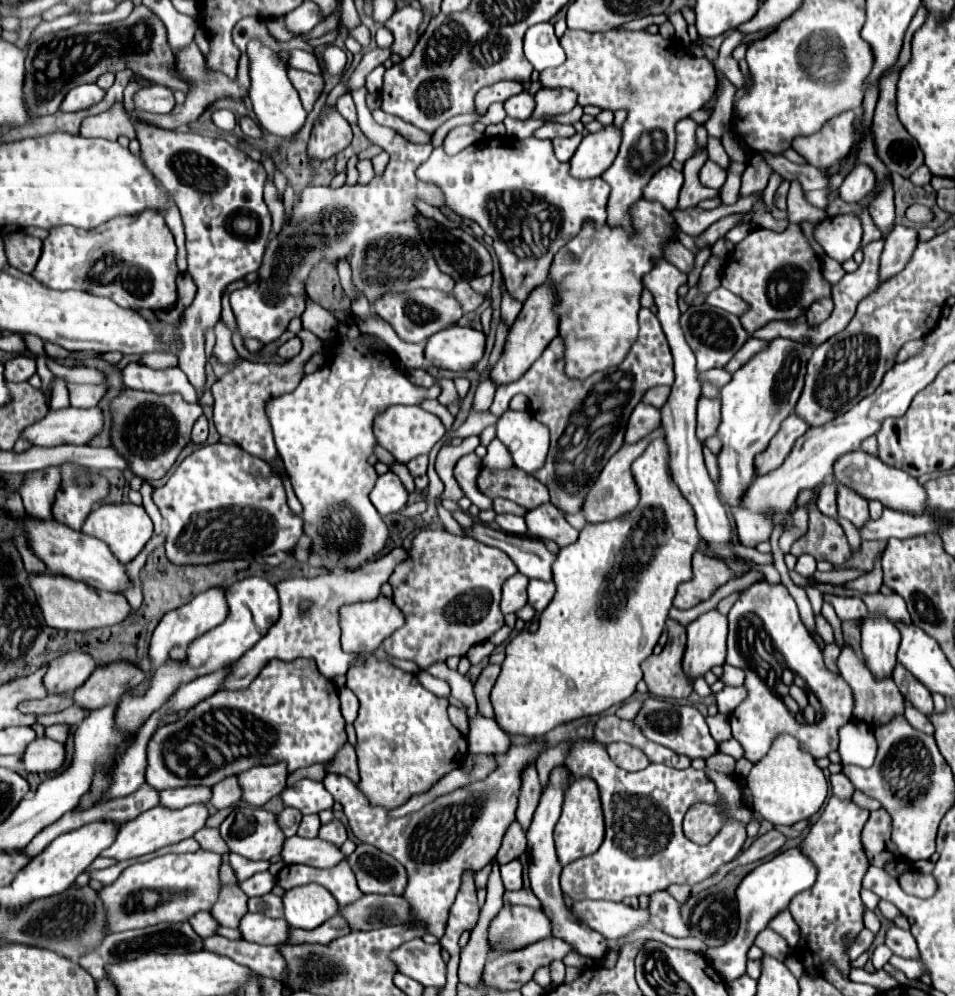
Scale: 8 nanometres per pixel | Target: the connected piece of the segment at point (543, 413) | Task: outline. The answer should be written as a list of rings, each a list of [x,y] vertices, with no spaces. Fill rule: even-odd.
[[[640,308],[638,322],[638,338],[632,342],[632,348],[622,360],[622,364],[612,368],[610,374],[596,372],[586,380],[570,380],[570,376],[566,376],[564,372],[564,338],[556,336],[520,380],[502,384],[496,390],[492,406],[508,406],[512,400],[512,392],[522,392],[530,400],[532,416],[550,428],[552,442],[546,464],[532,476],[536,476],[548,486],[552,504],[558,506],[562,512],[580,512],[584,496],[596,482],[596,476],[602,472],[604,464],[612,458],[612,454],[622,448],[624,428],[628,420],[626,404],[628,414],[632,414],[634,406],[640,402],[642,394],[648,388],[660,384],[670,386],[674,382],[672,354],[662,332],[660,320],[648,308]]]

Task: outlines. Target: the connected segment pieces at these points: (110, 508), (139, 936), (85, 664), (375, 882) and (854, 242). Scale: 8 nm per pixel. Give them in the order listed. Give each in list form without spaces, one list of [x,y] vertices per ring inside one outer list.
[[[100,504],[96,510],[90,512],[88,520],[82,526],[82,532],[94,538],[104,540],[110,550],[116,554],[116,558],[124,564],[132,562],[144,548],[144,544],[150,540],[152,536],[152,520],[146,514],[146,510],[142,506],[136,504]]]
[[[160,922],[154,926],[146,926],[140,930],[126,930],[124,938],[104,938],[102,944],[90,952],[86,952],[78,964],[90,972],[90,976],[94,976],[96,980],[102,980],[106,966],[108,964],[118,964],[118,962],[126,962],[126,960],[136,960],[136,956],[142,954],[180,954],[180,952],[198,952],[202,950],[202,938],[192,930],[192,926],[188,922],[176,922],[176,924],[168,924],[168,922]]]
[[[68,652],[48,666],[48,672],[44,674],[44,688],[48,694],[54,692],[74,692],[88,680],[88,676],[94,672],[96,664],[88,654],[82,652]]]
[[[370,844],[358,848],[346,858],[356,874],[358,888],[364,894],[402,894],[406,888],[406,870],[392,856]]]
[[[844,214],[824,218],[816,226],[816,240],[824,248],[826,256],[846,262],[860,248],[862,220],[858,214]]]

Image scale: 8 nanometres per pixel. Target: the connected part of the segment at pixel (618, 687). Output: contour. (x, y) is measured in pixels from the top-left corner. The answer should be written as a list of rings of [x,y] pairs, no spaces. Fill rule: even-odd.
[[[666,438],[652,440],[650,446],[644,450],[644,454],[638,456],[632,462],[632,478],[634,478],[634,482],[638,486],[638,492],[640,492],[638,506],[632,512],[628,512],[626,516],[622,516],[622,518],[616,518],[616,520],[610,520],[610,522],[592,524],[592,526],[584,526],[580,530],[578,540],[558,552],[556,562],[552,564],[556,594],[554,594],[552,604],[546,608],[552,614],[546,614],[544,612],[540,616],[538,632],[534,632],[534,634],[532,632],[520,632],[506,646],[506,658],[502,662],[502,672],[498,676],[498,682],[496,682],[494,690],[492,690],[492,694],[490,694],[492,704],[494,704],[494,712],[496,712],[496,722],[498,722],[498,726],[504,732],[524,734],[524,736],[542,736],[542,734],[546,734],[548,730],[552,730],[554,726],[558,726],[562,722],[570,722],[570,720],[576,720],[576,718],[582,718],[582,716],[602,714],[610,706],[628,700],[636,692],[636,684],[642,680],[642,668],[640,668],[640,664],[642,664],[644,658],[648,658],[652,654],[652,648],[658,644],[658,638],[660,638],[660,634],[666,628],[668,612],[672,608],[672,600],[674,600],[674,596],[678,592],[678,586],[682,582],[692,580],[692,556],[694,556],[694,552],[700,546],[700,532],[696,528],[696,516],[692,512],[692,506],[688,504],[688,500],[684,500],[682,492],[678,490],[678,486],[672,480],[672,474],[668,470],[668,442],[666,442]],[[634,532],[648,532],[648,534],[640,542],[634,544],[634,540],[632,540],[632,534]]]

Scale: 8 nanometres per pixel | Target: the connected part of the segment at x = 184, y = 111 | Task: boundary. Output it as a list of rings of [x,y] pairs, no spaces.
[[[192,42],[188,48],[184,48],[182,52],[178,52],[176,68],[178,68],[178,72],[186,78],[186,82],[188,82],[188,86],[190,86],[184,104],[176,104],[174,110],[168,112],[168,114],[164,114],[164,116],[146,114],[146,112],[138,112],[138,110],[136,110],[136,112],[126,112],[132,122],[134,122],[134,120],[140,120],[140,122],[148,122],[148,124],[152,124],[152,126],[164,128],[164,130],[176,130],[176,128],[180,128],[180,126],[184,126],[184,124],[196,120],[196,118],[206,110],[206,106],[212,104],[214,100],[218,100],[218,98],[222,98],[222,96],[242,98],[242,96],[248,92],[248,58],[246,58],[246,54],[242,54],[242,58],[240,58],[240,66],[238,66],[238,76],[236,76],[236,80],[230,80],[228,76],[224,78],[222,72],[210,72],[210,68],[208,68],[206,62],[204,62],[202,52],[198,50],[198,46],[196,46],[194,42]]]

